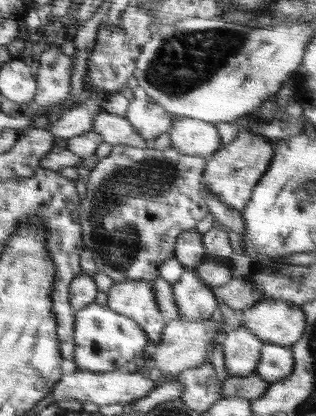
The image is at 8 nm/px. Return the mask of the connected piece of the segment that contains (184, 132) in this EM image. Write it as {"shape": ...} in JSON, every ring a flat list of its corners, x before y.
{"shape":[[174,117,170,133,171,147,180,154,209,157,220,148,217,124,190,117]]}

